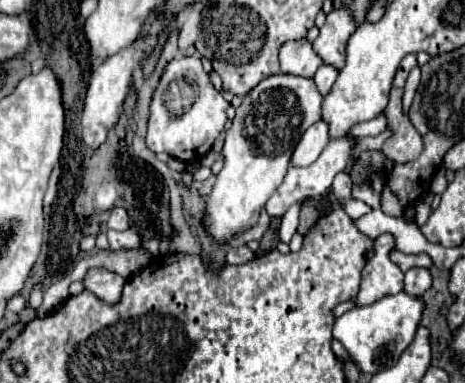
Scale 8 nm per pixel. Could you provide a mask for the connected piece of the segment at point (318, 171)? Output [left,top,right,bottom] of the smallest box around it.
[266,136,354,218]

